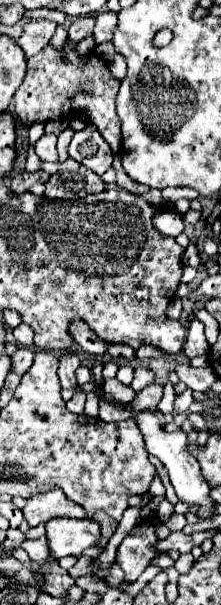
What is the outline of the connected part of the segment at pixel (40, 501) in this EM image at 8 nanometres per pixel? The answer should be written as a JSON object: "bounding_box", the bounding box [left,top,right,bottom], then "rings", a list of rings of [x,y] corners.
{"bounding_box":[23,489,87,527],"rings":[[[53,489],[29,497],[23,507],[23,515],[31,527],[37,527],[39,523],[47,523],[55,517],[73,517],[73,519],[87,517],[85,511],[77,503],[69,501],[61,489]]]}

